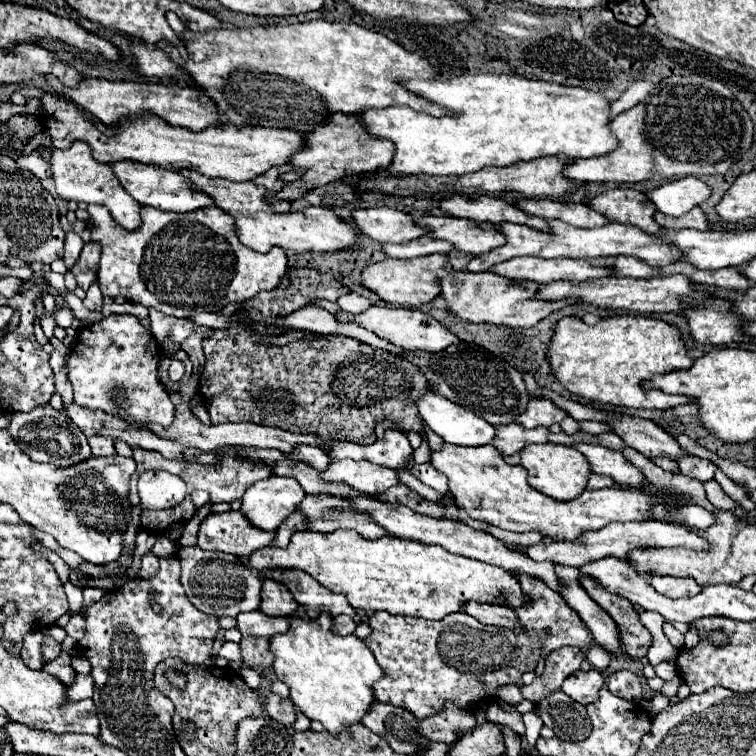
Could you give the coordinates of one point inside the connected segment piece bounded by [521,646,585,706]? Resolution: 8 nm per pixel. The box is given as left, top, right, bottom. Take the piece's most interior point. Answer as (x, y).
(563, 662)

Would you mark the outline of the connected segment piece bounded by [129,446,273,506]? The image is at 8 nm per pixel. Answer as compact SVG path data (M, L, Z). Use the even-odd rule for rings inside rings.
M131 446L133 450L133 458L137 462L137 470L129 482L129 502L133 506L139 506L140 498L137 496L137 482L135 482L135 476L145 472L145 470L151 470L151 468L161 468L161 470L167 470L171 474L177 474L179 478L185 480L187 488L189 490L205 490L209 492L211 496L211 502L235 502L243 496L243 492L255 482L255 480L261 480L261 478L269 478L273 474L273 470L267 466L267 464L257 464L257 462L251 462L249 458L243 458L243 462L237 460L237 456L241 456L241 452L237 452L235 448L227 448L223 452L219 452L219 462L217 464L199 464L199 462L193 462L193 460L169 460L169 458L163 458L159 452L153 452L153 450L145 450L145 448L139 448L139 446Z

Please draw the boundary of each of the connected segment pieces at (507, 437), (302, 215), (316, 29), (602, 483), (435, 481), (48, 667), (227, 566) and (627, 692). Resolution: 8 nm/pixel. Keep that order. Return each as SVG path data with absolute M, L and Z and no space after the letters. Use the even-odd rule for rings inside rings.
M507 424L507 426L501 426L497 430L493 446L505 458L505 456L521 452L527 444L543 444L543 442L547 442L547 436L549 436L547 428L527 430L521 424Z
M181 170L181 174L187 176L195 188L215 198L215 204L237 220L237 232L241 242L257 252L265 254L273 246L293 250L299 254L301 252L339 252L339 250L353 248L357 244L357 230L351 224L343 222L331 208L309 206L305 208L305 212L289 210L285 214L279 214L267 202L267 190L263 186L255 186L253 182L229 182L223 178L207 178L195 170Z
M167 12L167 22L169 26L173 28L173 32L185 42L185 48L189 52L189 62L183 62L181 66L193 76L195 82L199 82L199 88L205 90L211 100L215 102L215 106L219 108L219 112L223 112L227 116L227 122L241 128L241 126L265 126L265 128L291 128L291 130L297 130L297 132L313 132L317 126L325 124L329 120L331 114L335 112L343 112L343 114L357 114L357 112L363 112L363 110L369 110L369 108L387 108L387 106L397 106L397 104L407 104L411 106L413 110L417 112L425 112L425 114L431 114L431 116L449 116L451 112L447 108L441 108L421 96L415 96L413 92L409 92L405 86L401 86L403 80L411 80L411 78L425 78L425 80L433 80L439 76L439 70L433 68L425 58L421 58L419 54L413 54L413 52L407 52L405 48L401 48L397 42L389 40L387 36L375 32L375 30L369 30L369 28L363 28L363 26L357 26L357 24L345 24L345 22L327 22L327 20L311 20L311 22L303 22L303 24L293 24L293 26L271 26L271 28L239 28L239 30L227 30L227 28L221 28L219 32L189 32L185 28L185 24L173 14L173 12Z
M591 474L589 482L587 482L587 488L611 488L611 486L615 486L613 478L601 476L601 474Z
M417 464L415 468L409 470L411 474L415 474L423 484L435 488L437 492L445 494L449 488L447 488L447 476L443 476L441 472L437 472L431 464Z
M61 652L55 660L47 662L47 664L43 666L43 670L49 672L51 676L55 676L61 684L67 684L67 686L75 680L75 672L73 672L73 668L71 668L71 658L69 658L69 654L65 654L65 652Z
M181 546L177 558L181 562L181 584L197 610L215 616L237 616L239 612L251 612L259 608L261 578L255 576L245 564L231 562L239 560L237 556L223 556L223 552L203 552L199 546Z
M617 670L607 678L607 688L625 700L633 700L639 702L643 698L643 690L641 690L641 682L639 676L633 674L631 670Z

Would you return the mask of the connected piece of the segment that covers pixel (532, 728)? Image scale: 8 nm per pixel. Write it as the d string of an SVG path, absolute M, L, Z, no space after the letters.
M527 712L523 714L523 723L525 725L525 737L529 744L536 744L539 738L543 722L539 716L534 712Z

